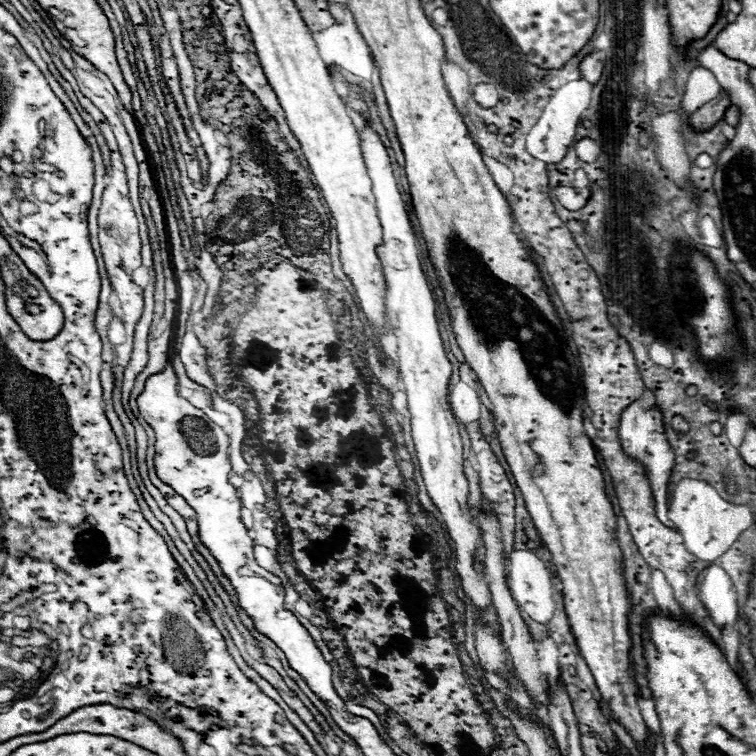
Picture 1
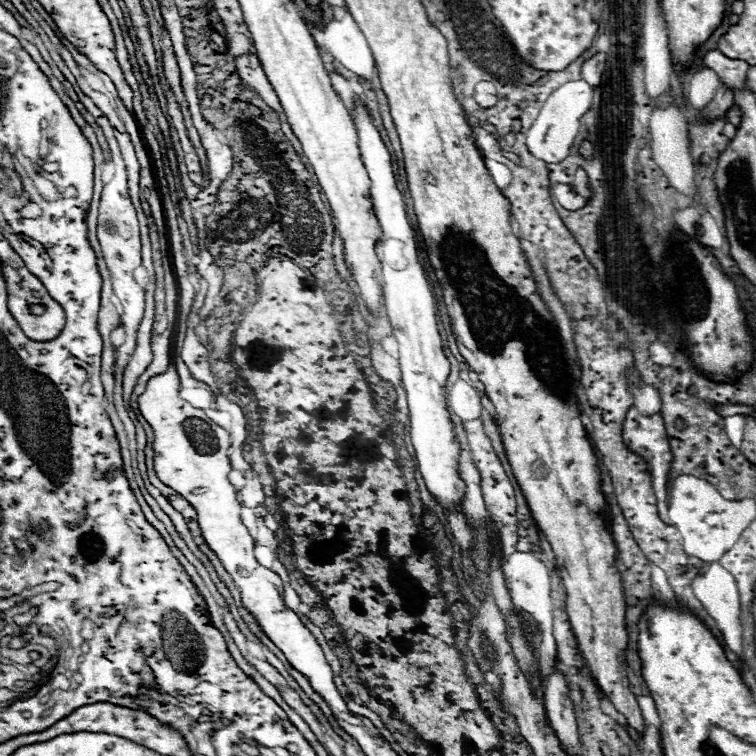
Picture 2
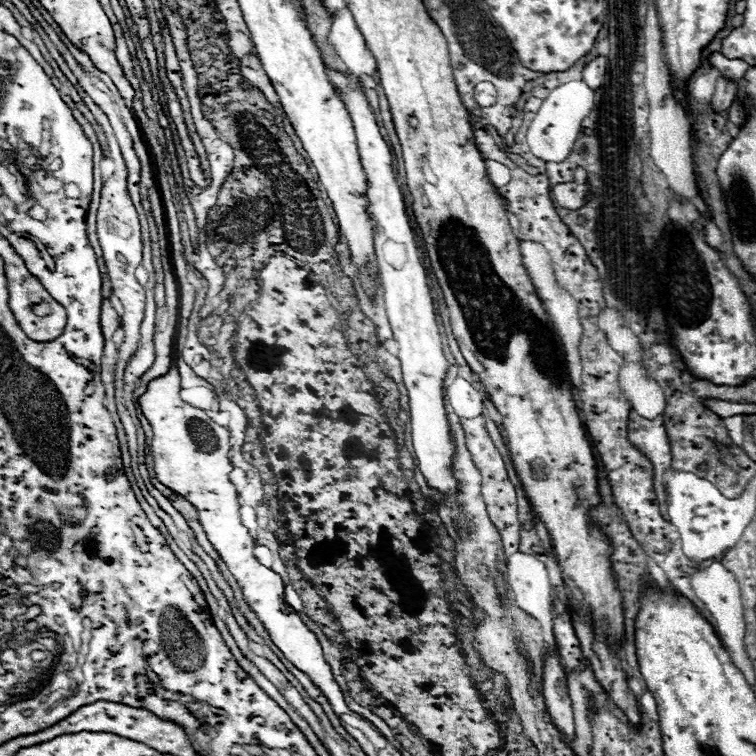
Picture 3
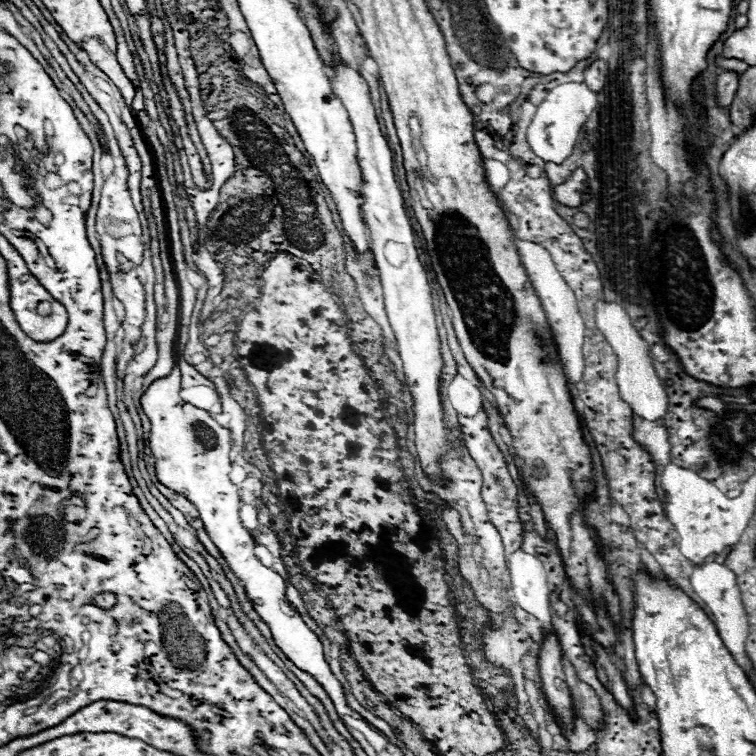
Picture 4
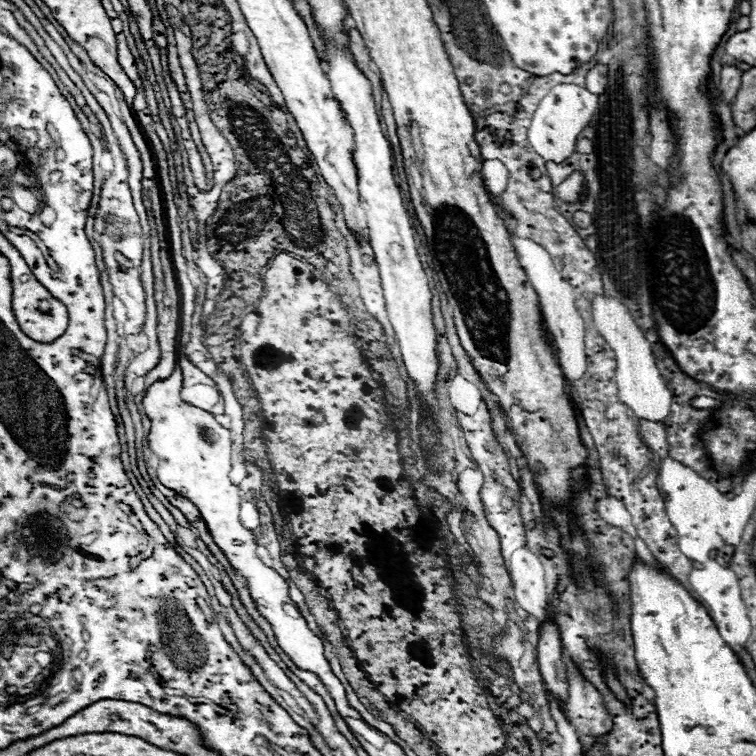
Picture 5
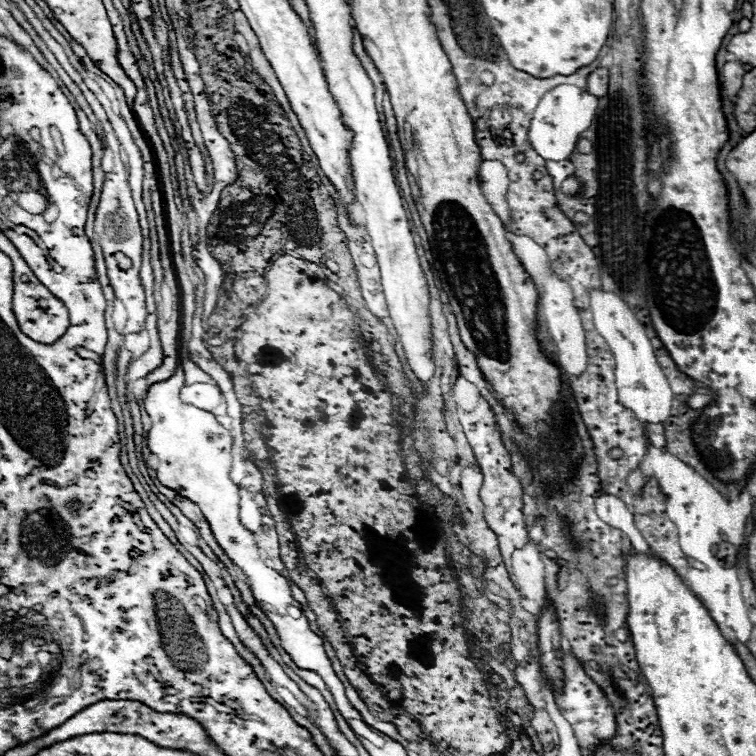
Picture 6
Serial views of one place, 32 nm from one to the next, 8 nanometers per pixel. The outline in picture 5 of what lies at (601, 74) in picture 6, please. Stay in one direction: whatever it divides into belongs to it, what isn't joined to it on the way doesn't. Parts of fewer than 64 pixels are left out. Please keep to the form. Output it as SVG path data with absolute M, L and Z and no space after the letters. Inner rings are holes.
M598 64L598 66L594 66L594 68L586 74L586 88L588 88L592 94L600 96L600 92L606 90L606 84L608 84L608 66Z

